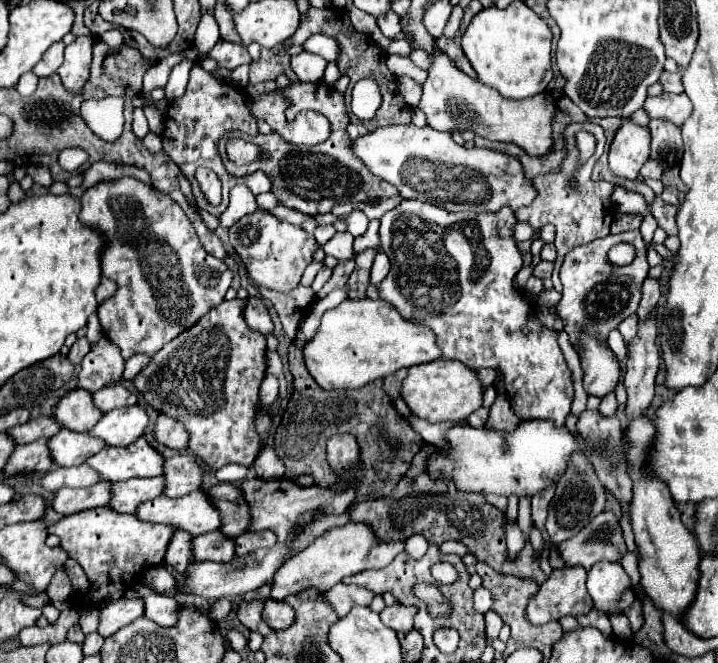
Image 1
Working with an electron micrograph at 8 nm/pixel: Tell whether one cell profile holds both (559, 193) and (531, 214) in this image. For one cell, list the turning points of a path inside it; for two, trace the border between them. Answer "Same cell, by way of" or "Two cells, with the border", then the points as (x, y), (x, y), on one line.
Same cell, by way of (544, 203)

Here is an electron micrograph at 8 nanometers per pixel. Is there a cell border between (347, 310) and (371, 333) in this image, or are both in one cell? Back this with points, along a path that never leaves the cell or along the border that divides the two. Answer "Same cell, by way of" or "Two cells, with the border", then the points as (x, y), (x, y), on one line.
Same cell, by way of (357, 319)

